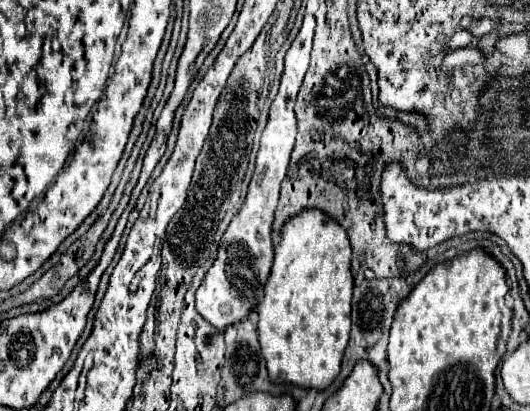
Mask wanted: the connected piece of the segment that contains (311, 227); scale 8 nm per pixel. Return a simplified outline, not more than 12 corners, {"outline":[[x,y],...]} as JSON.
{"outline":[[281,228],[257,306],[273,382],[325,390],[349,342],[351,244]]}

